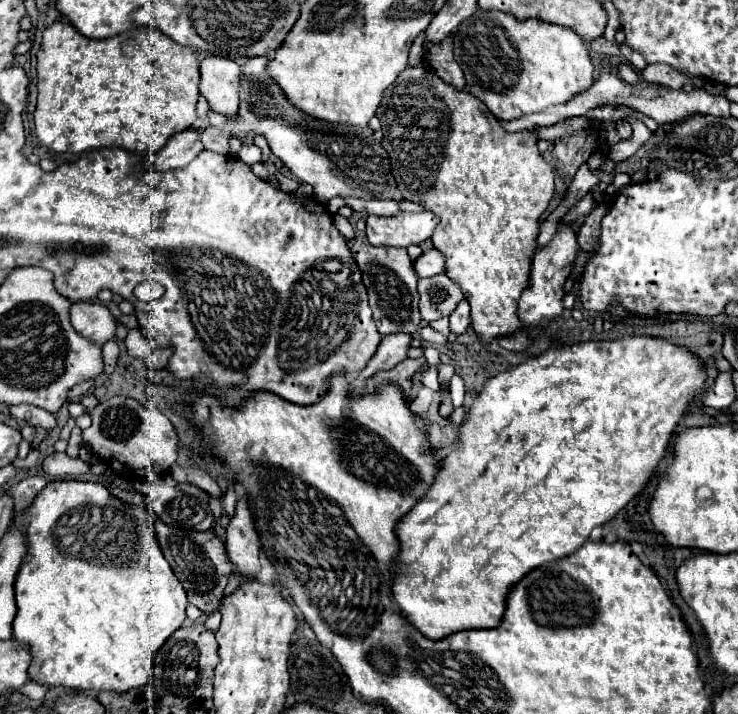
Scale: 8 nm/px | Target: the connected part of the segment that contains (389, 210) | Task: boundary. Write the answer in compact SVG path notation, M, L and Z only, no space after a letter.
M373 200L363 204L363 212L375 216L397 216L401 208L399 208L399 200Z

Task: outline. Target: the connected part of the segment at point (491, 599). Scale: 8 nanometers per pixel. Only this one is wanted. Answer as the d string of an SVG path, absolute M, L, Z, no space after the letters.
M629 334L619 340L599 340L599 342L579 342L571 346L549 348L527 362L497 374L487 380L485 388L473 400L467 410L467 418L459 430L461 446L445 456L443 468L435 478L435 484L427 492L417 506L403 516L397 524L395 532L401 542L401 552L397 558L399 576L393 584L395 600L401 612L423 632L423 636L431 640L441 640L447 634L469 630L469 628L495 628L501 624L505 612L505 598L513 584L517 584L527 572L539 568L545 562L553 562L577 552L591 536L595 526L609 522L619 510L623 510L651 480L655 468L665 458L667 448L673 440L675 428L679 420L687 414L689 406L697 400L699 392L705 388L707 368L699 356L695 356L689 348L681 344L673 344L663 338L645 336L645 334Z

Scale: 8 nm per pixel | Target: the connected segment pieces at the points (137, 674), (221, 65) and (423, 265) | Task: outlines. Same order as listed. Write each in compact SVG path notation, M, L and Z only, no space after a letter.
M57 480L49 482L27 506L27 510L13 512L9 530L21 530L27 540L27 554L23 556L21 568L15 578L15 602L17 602L17 616L13 622L13 640L27 642L31 646L35 666L31 666L31 680L37 680L47 686L69 686L81 690L113 690L113 692L127 692L129 688L141 688L151 680L153 656L163 646L163 642L185 622L185 606L187 596L179 580L175 580L171 566L163 558L163 552L155 540L153 532L153 514L141 506L129 506L109 494L109 490L101 482L77 482L77 480Z
M209 56L201 62L199 92L207 98L213 112L237 116L239 112L239 64L229 58Z
M431 248L427 252L423 252L415 262L415 272L419 278L429 278L429 276L435 276L435 274L441 274L445 272L445 260L441 256L441 252L437 248Z

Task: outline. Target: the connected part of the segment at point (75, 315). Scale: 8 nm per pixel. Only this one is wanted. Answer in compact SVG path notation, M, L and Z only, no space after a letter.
M95 302L71 304L71 324L81 334L97 344L105 344L115 336L115 318L107 306Z

